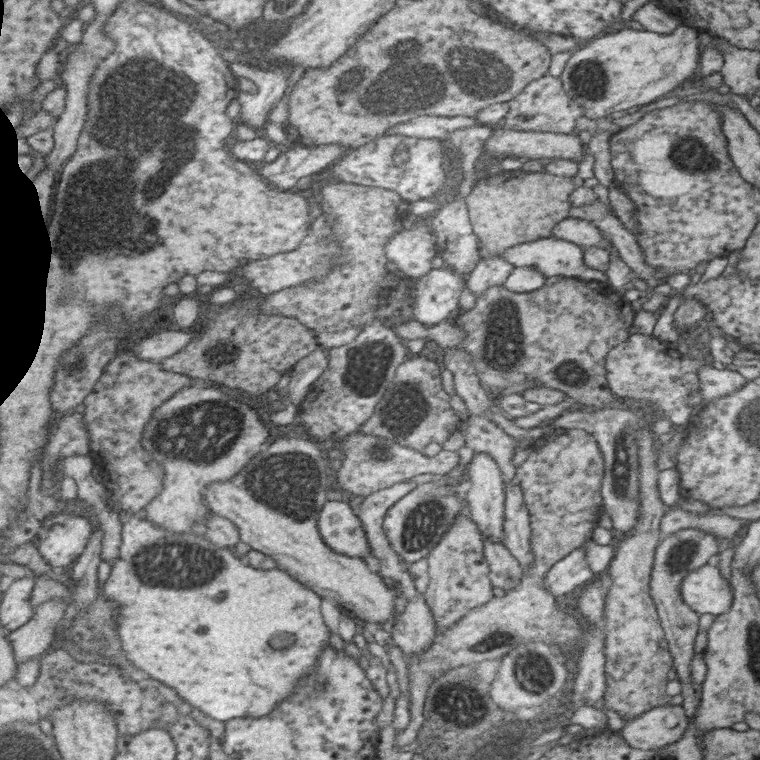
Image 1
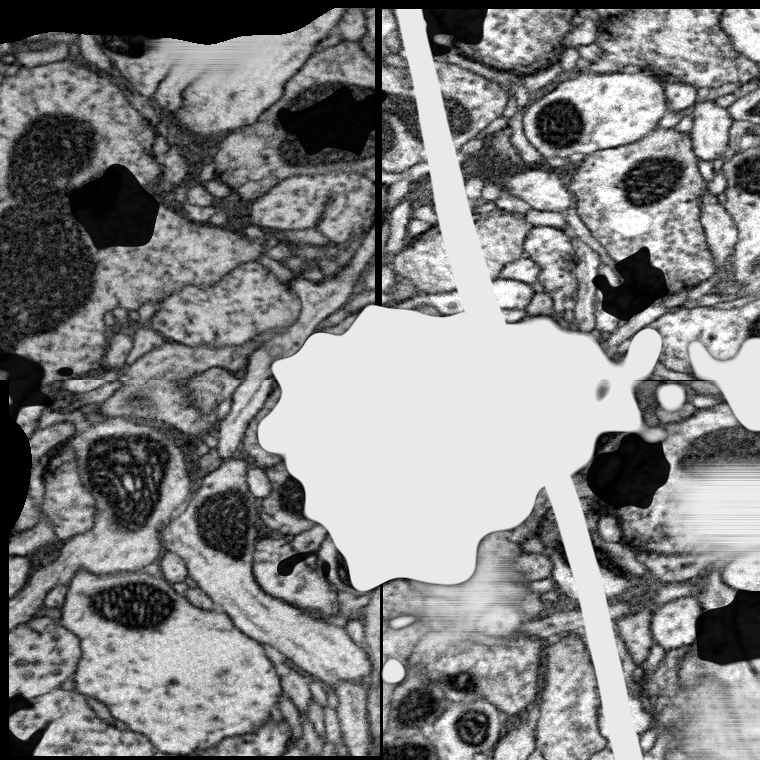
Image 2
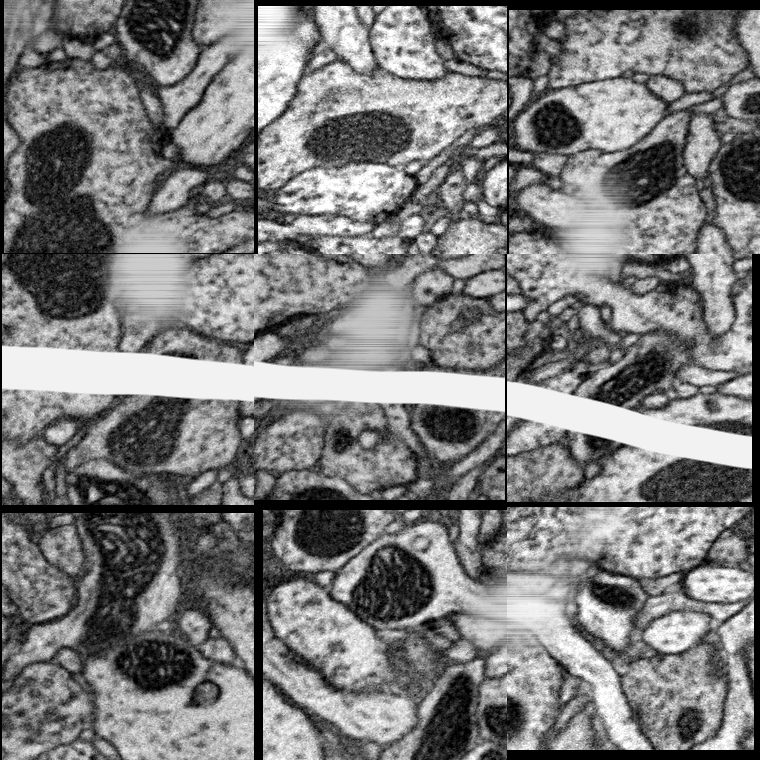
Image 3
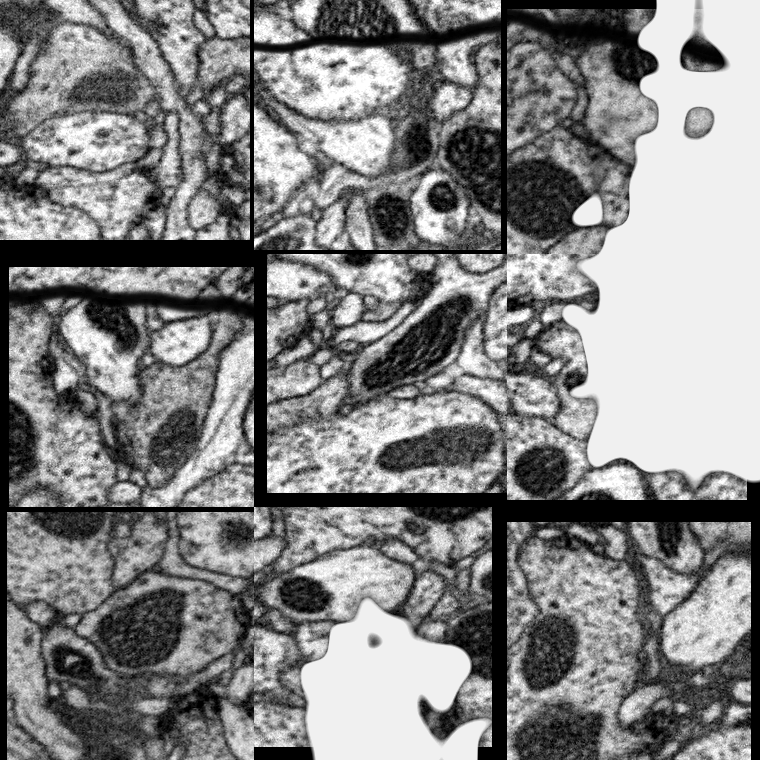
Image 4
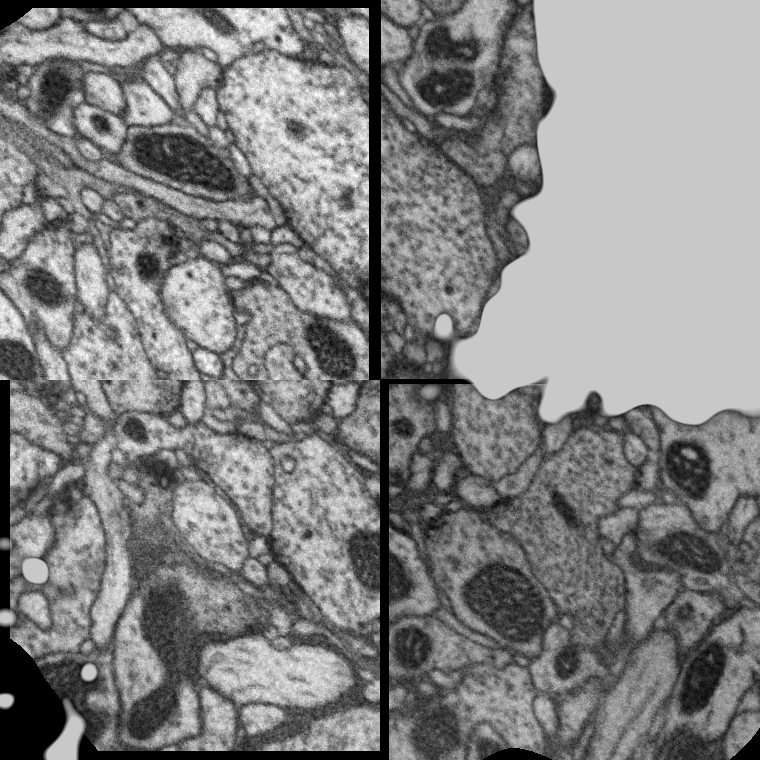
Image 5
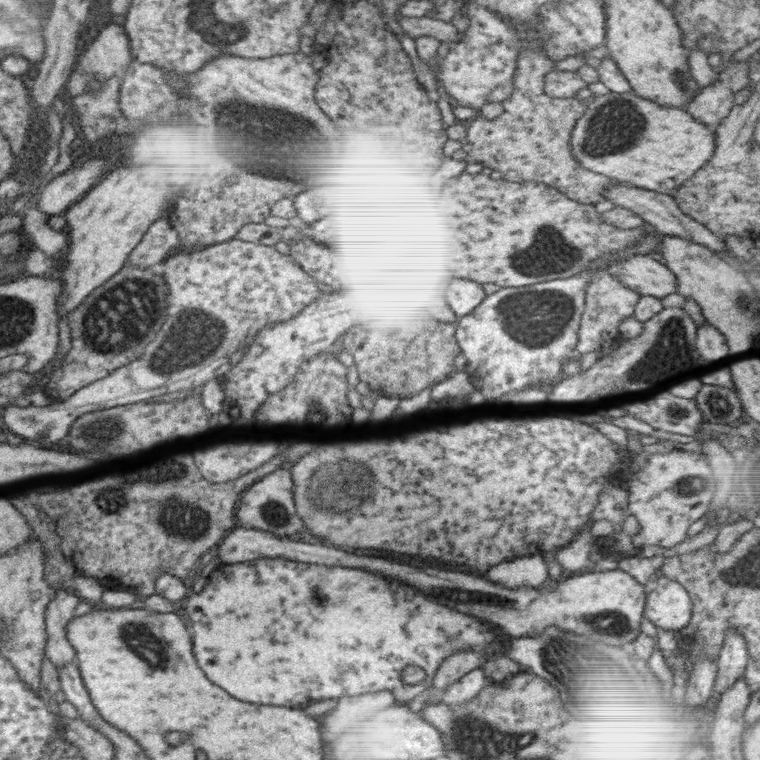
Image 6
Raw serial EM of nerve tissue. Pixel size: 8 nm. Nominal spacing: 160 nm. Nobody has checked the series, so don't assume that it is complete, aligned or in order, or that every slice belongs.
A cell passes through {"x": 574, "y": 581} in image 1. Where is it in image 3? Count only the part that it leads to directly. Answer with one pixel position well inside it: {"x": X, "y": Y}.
{"x": 503, "y": 660}

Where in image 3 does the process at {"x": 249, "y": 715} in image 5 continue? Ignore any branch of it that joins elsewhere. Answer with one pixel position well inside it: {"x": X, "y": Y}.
{"x": 178, "y": 100}

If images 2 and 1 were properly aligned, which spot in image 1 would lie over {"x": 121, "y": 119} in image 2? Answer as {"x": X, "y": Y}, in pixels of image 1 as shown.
{"x": 196, "y": 74}

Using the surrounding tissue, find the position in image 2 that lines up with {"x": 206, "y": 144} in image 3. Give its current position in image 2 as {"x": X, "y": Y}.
{"x": 182, "y": 153}

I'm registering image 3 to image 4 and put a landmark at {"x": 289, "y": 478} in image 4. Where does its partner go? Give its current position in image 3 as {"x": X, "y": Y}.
{"x": 537, "y": 516}

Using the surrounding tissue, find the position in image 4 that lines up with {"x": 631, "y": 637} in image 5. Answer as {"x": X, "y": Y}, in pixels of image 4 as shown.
{"x": 41, "y": 723}

